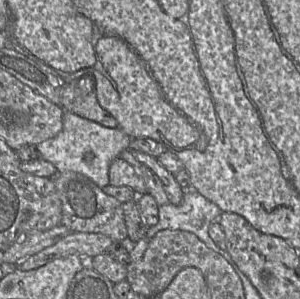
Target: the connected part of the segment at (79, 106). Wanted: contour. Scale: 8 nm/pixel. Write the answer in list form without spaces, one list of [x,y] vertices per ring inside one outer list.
[[[72,80],[68,83],[62,83],[60,89],[60,107],[64,111],[68,111],[78,115],[81,118],[96,122],[104,127],[108,128],[118,128],[118,123],[116,119],[107,111],[105,111],[97,101],[95,85],[93,80],[93,89],[88,95],[82,95],[81,90],[77,85],[78,80]]]

